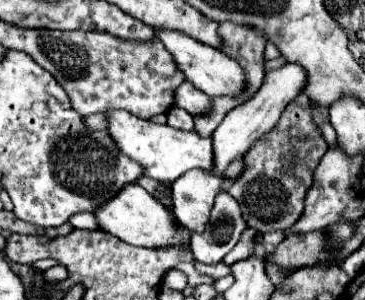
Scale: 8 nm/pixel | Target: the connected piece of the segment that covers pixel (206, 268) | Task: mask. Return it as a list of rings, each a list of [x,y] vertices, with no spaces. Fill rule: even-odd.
[[[194,262],[194,266],[196,266],[196,270],[198,270],[200,274],[208,274],[208,276],[212,276],[212,278],[216,278],[216,280],[222,278],[222,276],[228,276],[228,274],[230,274],[230,266],[226,266],[224,262],[218,262],[218,264]]]

